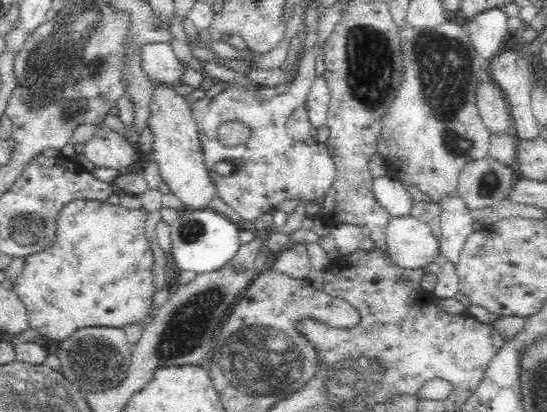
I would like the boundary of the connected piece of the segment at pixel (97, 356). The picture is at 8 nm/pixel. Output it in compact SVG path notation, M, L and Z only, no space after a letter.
M81 328L56 345L56 354L61 362L61 374L86 394L103 394L111 388L117 388L127 378L132 349L127 343L125 331L121 328Z

